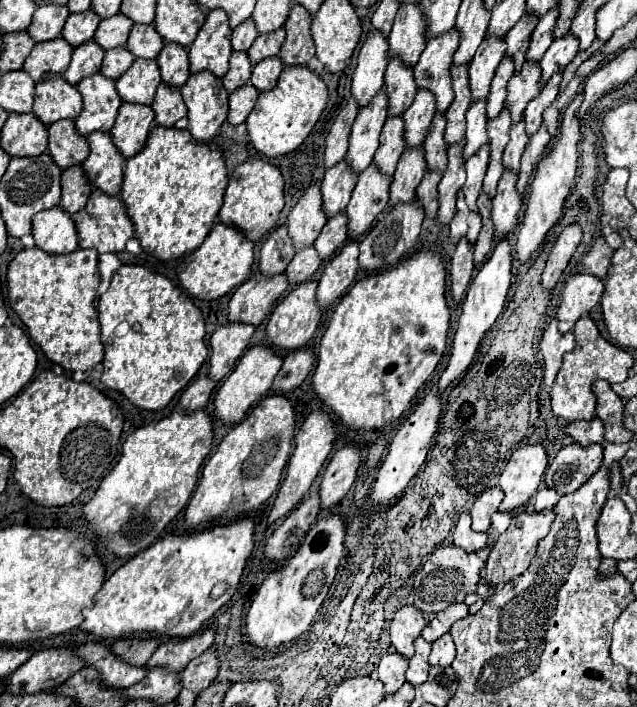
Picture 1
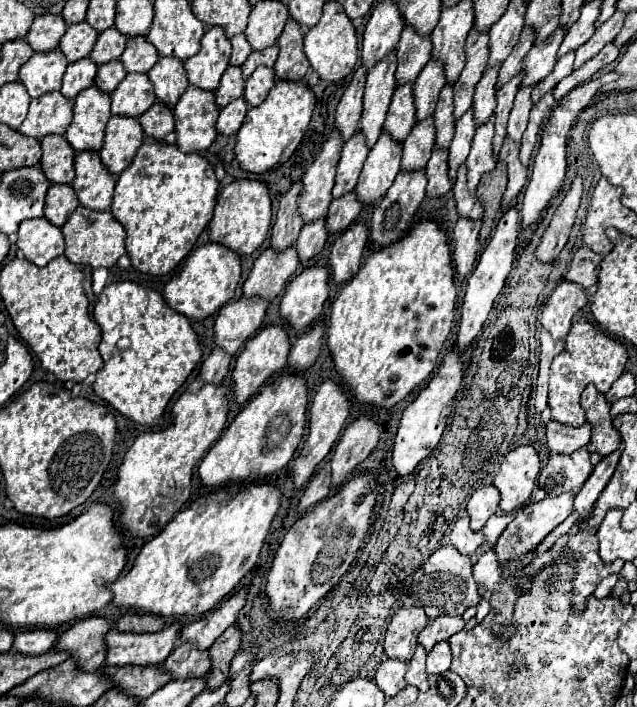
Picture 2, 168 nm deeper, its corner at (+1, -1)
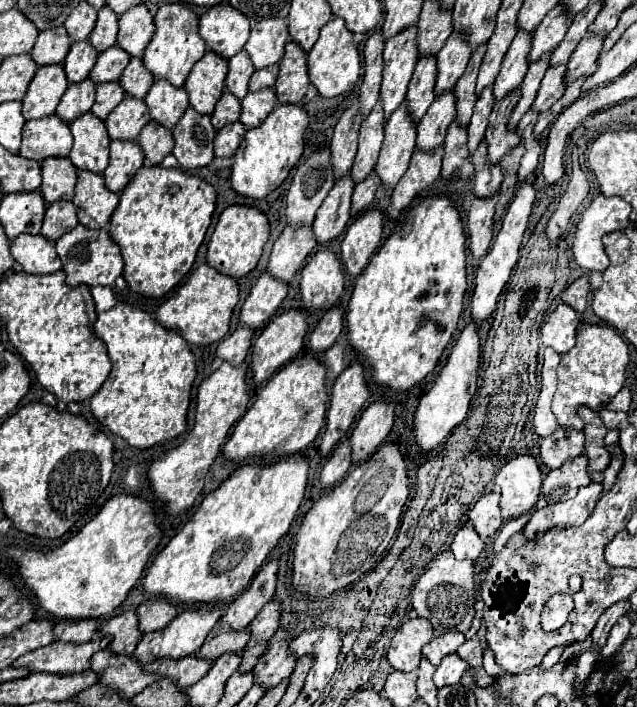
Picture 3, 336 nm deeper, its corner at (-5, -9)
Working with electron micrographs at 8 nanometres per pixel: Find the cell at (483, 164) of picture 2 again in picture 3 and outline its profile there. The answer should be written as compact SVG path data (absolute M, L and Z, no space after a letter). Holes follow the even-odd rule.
M514 89L514 93L508 93L506 99L496 101L496 105L492 109L490 123L486 129L486 145L488 145L488 163L490 165L496 165L506 153L510 153L518 145L518 135L508 133L508 129L506 129L508 117L516 103L518 103L518 89Z

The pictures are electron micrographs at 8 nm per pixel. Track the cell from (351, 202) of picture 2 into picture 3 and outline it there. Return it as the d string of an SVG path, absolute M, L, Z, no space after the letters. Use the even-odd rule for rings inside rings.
M372 173L370 177L366 177L366 181L358 183L354 187L354 195L352 195L352 217L356 217L358 213L362 213L364 209L368 209L374 201L374 193L380 187L378 177Z

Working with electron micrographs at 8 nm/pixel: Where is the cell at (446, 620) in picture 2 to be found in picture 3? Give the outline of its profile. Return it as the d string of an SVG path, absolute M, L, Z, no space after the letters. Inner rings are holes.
M448 631L440 637L434 637L430 643L424 645L422 653L428 661L432 661L432 665L438 665L446 655L450 653L456 653L456 649L466 641L464 633L460 631Z

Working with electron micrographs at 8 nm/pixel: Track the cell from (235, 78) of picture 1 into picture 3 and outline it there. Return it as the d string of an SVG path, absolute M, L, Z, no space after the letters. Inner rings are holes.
M224 91L212 111L214 129L222 129L224 125L238 121L238 117L240 117L240 99L234 97L234 93Z

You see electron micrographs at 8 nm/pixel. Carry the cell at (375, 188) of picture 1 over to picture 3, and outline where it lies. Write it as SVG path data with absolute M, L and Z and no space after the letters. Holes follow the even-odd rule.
M400 105L384 127L384 143L374 167L374 173L380 177L382 185L392 189L402 179L414 153L414 141L416 127L410 125L410 117L406 117L406 109Z

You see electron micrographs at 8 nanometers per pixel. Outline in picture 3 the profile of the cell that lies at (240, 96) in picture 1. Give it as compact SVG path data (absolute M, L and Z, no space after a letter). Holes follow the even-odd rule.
M234 121L232 125L222 127L214 139L214 153L218 157L232 157L240 141L244 139L244 133L246 133L246 127L240 121Z

